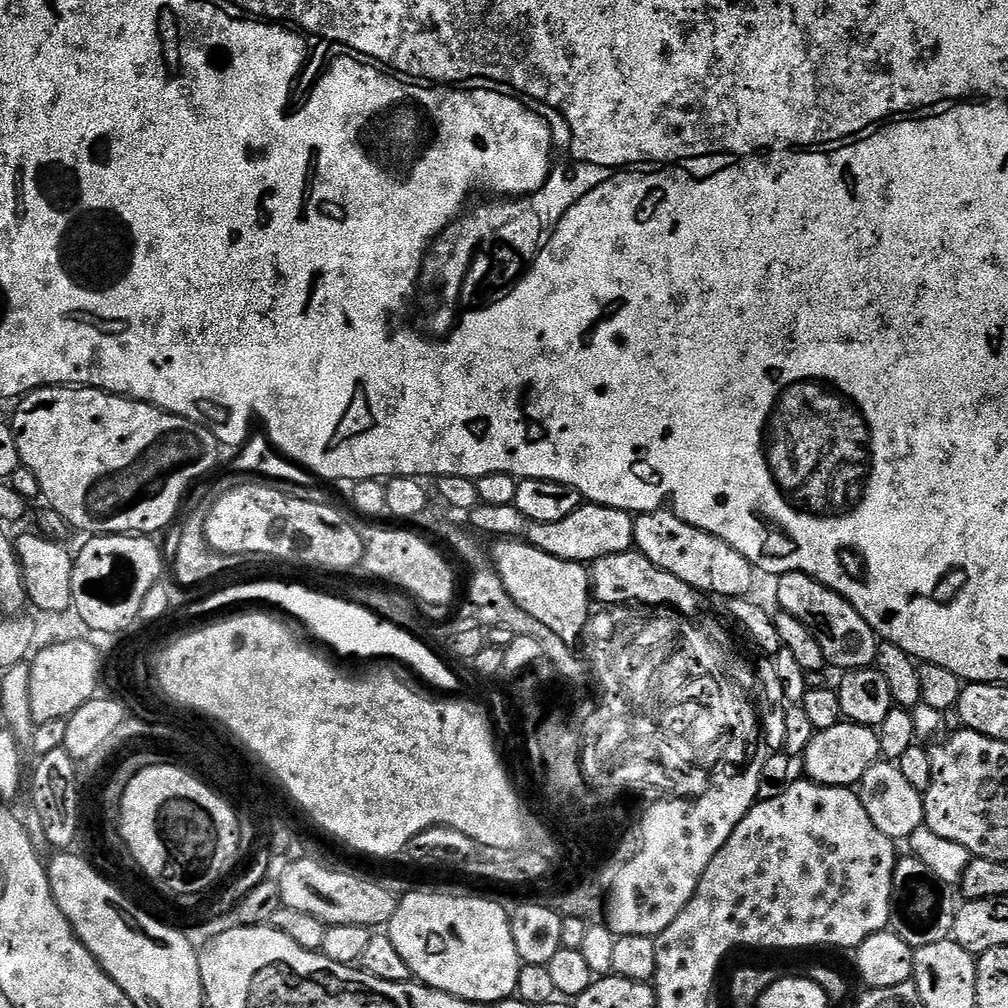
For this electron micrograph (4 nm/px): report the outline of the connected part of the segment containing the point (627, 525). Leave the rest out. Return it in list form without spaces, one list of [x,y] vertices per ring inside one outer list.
[[[582,502],[574,510],[574,514],[566,514],[566,518],[561,518],[559,522],[529,523],[526,528],[526,540],[538,550],[542,550],[542,554],[550,554],[559,560],[588,566],[606,554],[633,551],[633,523],[633,513],[601,504]]]

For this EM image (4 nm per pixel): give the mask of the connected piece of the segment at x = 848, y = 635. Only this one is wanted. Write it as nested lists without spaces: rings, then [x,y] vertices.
[[[787,572],[775,581],[776,600],[779,611],[798,618],[814,634],[814,638],[821,647],[825,665],[851,670],[854,668],[871,668],[876,662],[876,645],[878,637],[874,629],[834,590],[822,586],[814,578],[801,572]]]

